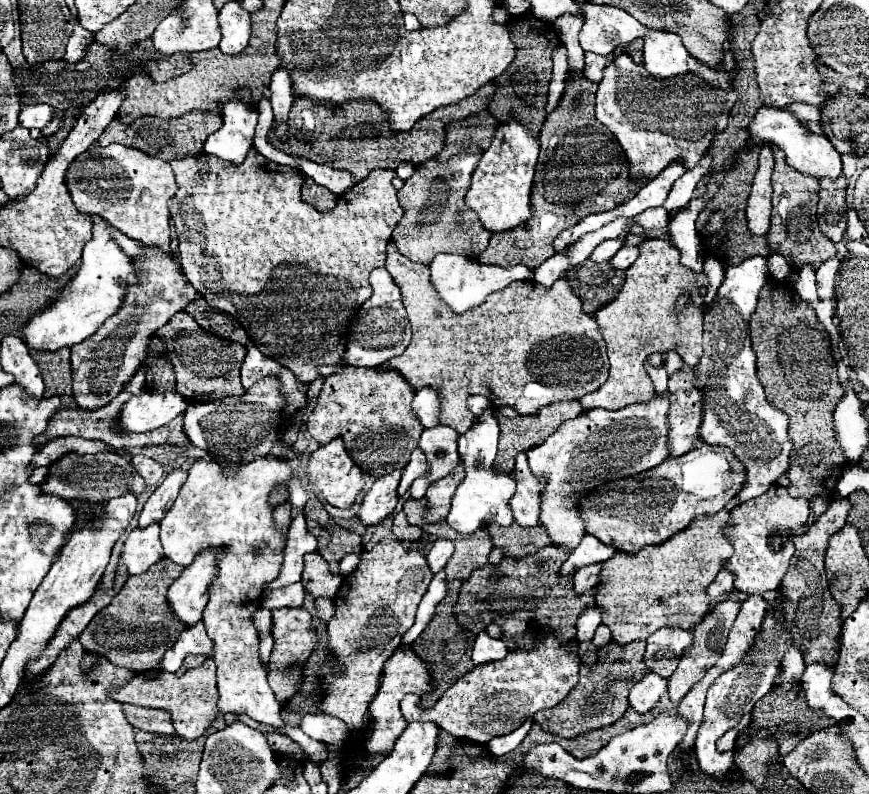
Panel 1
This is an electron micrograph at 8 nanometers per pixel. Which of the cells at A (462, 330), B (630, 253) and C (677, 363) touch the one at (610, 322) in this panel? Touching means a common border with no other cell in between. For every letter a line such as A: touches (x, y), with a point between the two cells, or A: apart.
A: touches (606, 354)
B: touches (636, 259)
C: touches (678, 354)

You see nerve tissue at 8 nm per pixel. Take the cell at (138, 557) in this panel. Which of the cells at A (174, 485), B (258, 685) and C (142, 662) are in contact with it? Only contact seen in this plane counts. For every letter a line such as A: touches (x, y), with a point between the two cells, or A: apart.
A: touches (148, 525)
B: touches (160, 540)
C: touches (146, 569)

